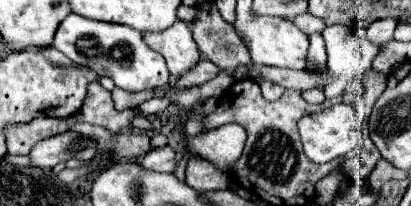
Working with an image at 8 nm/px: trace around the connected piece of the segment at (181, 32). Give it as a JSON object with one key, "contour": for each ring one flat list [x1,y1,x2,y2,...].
{"contour":[[181,19,171,29,163,29,163,33,143,33,143,41,165,57,169,73,175,77,187,73,199,61,197,43,191,37,189,25]]}

